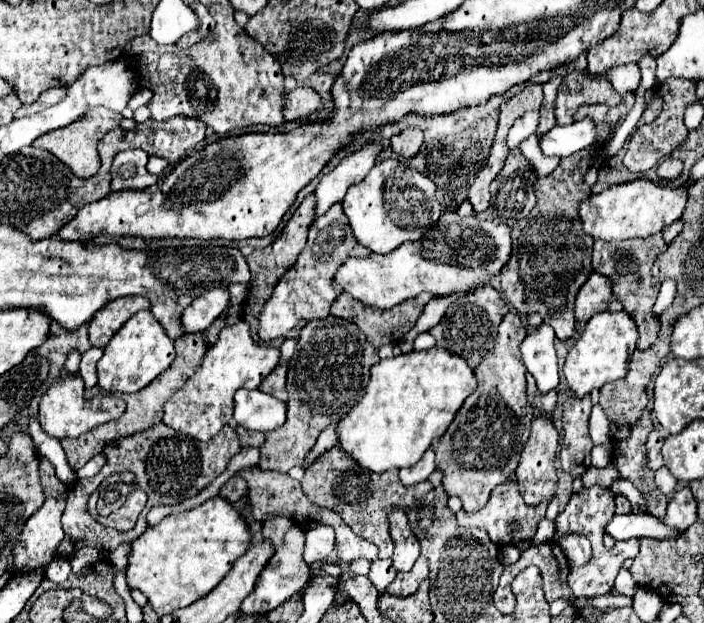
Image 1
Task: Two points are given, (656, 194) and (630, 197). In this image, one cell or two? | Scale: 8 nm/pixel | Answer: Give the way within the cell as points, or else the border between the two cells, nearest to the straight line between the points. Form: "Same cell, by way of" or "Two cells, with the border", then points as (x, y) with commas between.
Same cell, by way of (632, 194)

